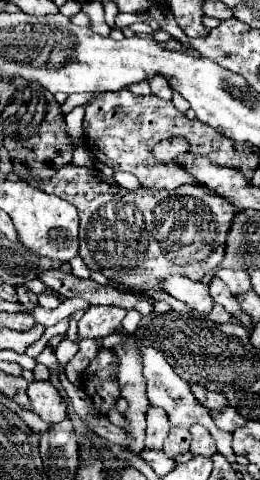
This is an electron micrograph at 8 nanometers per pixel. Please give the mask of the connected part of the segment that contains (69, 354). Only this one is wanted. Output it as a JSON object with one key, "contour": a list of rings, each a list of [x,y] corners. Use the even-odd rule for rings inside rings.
{"contour":[[[65,339],[59,343],[57,349],[55,350],[55,355],[57,357],[60,357],[62,355],[64,357],[63,359],[65,360],[65,362],[60,362],[64,367],[66,363],[69,362],[74,355],[76,355],[78,350],[78,342]]]}

